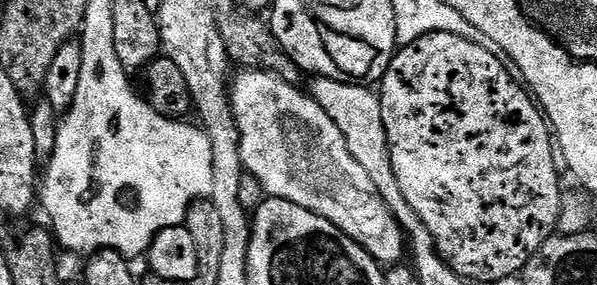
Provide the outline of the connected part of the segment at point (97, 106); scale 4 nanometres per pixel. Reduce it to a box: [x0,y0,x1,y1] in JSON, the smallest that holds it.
[38,16,213,260]

